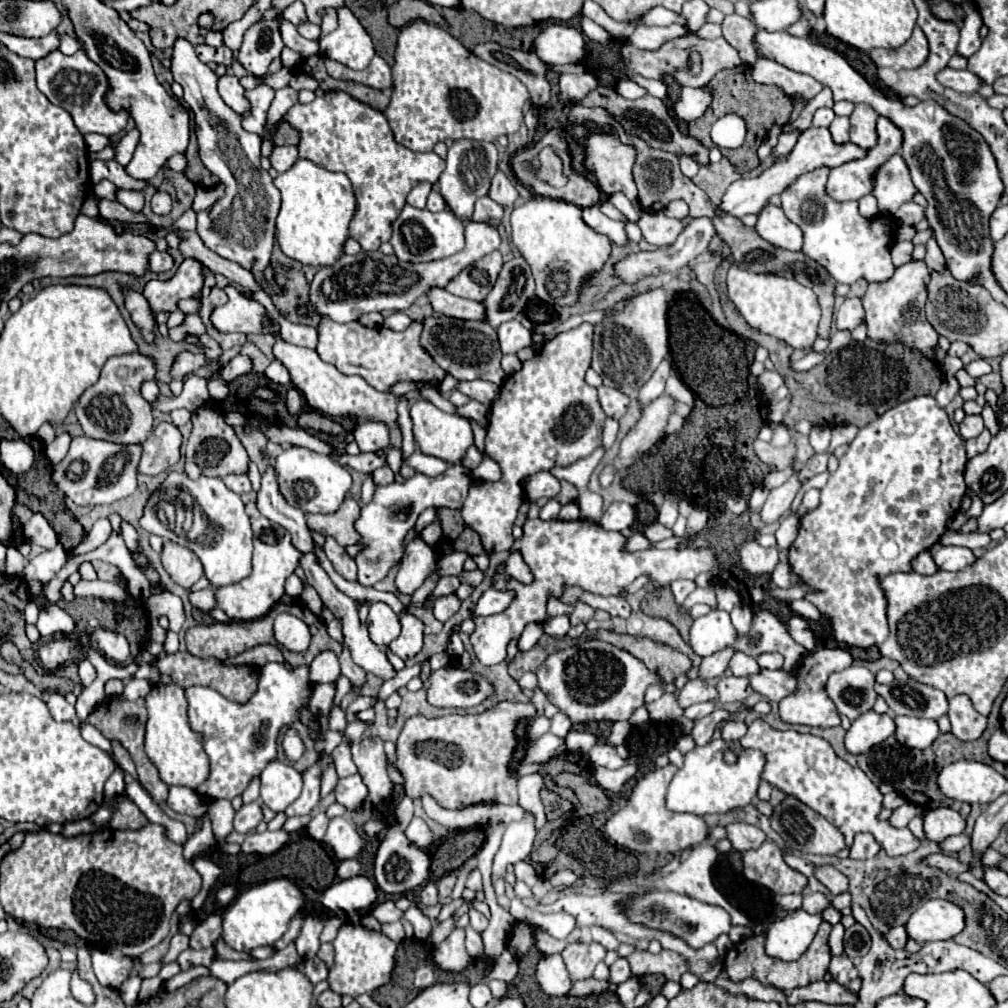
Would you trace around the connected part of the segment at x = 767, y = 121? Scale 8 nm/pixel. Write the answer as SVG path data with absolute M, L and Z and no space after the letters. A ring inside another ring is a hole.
M740 64L736 66L734 70L720 70L706 86L706 90L712 94L712 104L706 108L706 112L692 120L688 124L690 128L690 134L696 136L700 142L706 142L707 146L712 143L710 138L710 131L712 124L722 118L724 114L738 114L744 122L746 122L746 140L740 148L736 150L726 150L722 148L722 154L732 162L732 164L754 164L754 168L758 166L758 146L766 140L766 134L768 130L774 126L774 124L782 124L782 122L788 122L790 120L790 114L794 110L792 102L790 102L790 96L786 96L778 86L766 86L766 84L758 84L754 82L752 74L750 74L750 66L746 64Z

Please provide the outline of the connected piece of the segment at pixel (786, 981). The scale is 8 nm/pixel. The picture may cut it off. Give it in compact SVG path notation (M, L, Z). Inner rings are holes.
M822 922L822 926L818 928L812 944L808 946L808 950L794 962L782 962L782 960L776 960L776 958L770 958L766 952L764 952L764 944L766 944L766 936L764 934L754 934L746 940L742 940L740 944L734 944L732 950L726 954L724 958L724 970L728 974L730 980L734 982L742 982L746 978L756 978L760 984L764 986L774 986L782 992L788 992L788 990L794 990L794 988L800 988L800 986L808 986L812 982L818 982L824 978L826 970L828 970L828 964L830 964L830 950L828 950L828 934L830 934L830 924L828 922Z

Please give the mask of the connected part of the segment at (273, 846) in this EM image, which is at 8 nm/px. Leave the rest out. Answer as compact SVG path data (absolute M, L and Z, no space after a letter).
M276 830L276 832L254 832L250 836L246 836L244 844L242 844L242 852L244 854L262 854L262 856L268 856L268 854L274 854L278 852L288 840L288 832L284 830Z

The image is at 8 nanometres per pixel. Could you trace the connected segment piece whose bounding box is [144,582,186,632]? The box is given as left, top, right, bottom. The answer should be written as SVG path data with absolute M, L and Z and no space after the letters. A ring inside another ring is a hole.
M162 582L158 584L158 588L162 588L162 592L158 594L152 594L146 602L144 602L144 608L148 612L150 618L160 618L160 616L168 616L170 620L170 630L172 632L178 632L186 620L186 614L184 614L184 606L182 606L182 600L172 594Z

